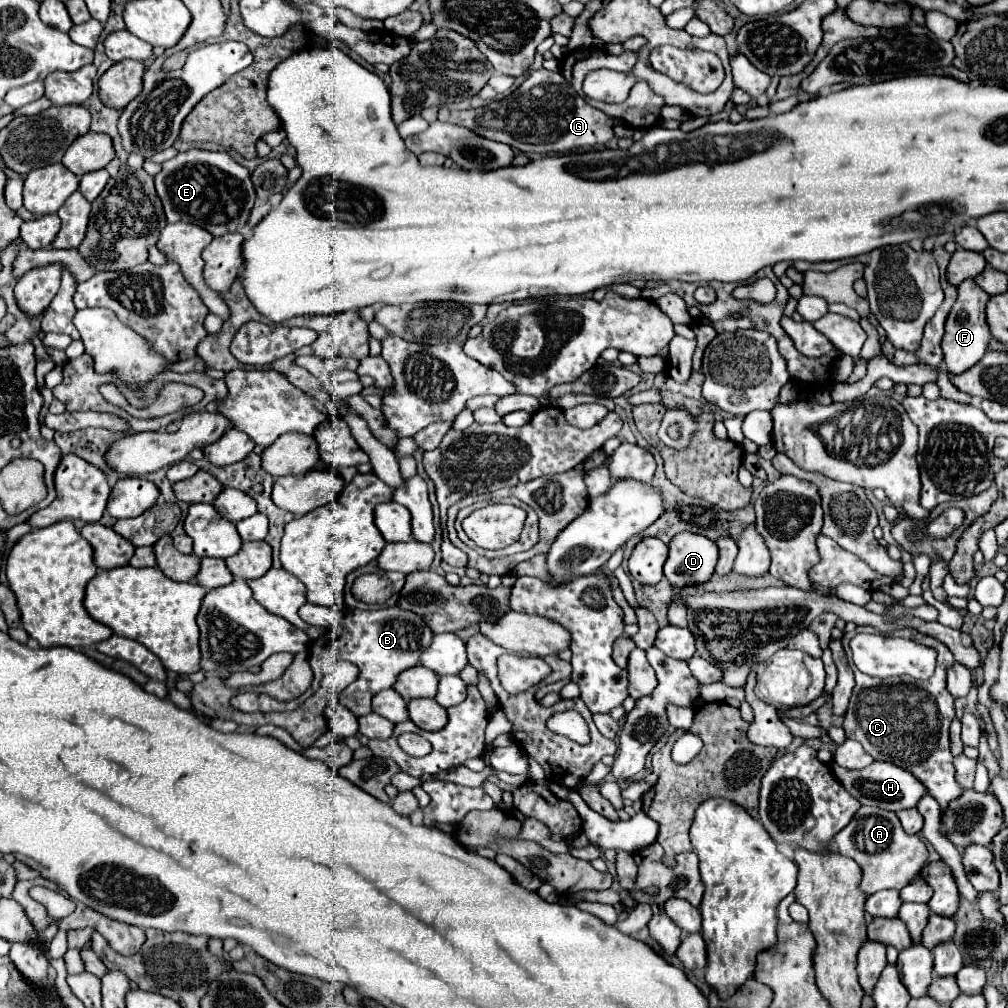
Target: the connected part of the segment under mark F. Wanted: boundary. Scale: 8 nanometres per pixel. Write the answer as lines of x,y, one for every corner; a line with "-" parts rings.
966,279
958,285
958,299
946,319
944,337
942,337
944,363
952,375
960,375
960,373
968,371
970,367
974,367
984,357
984,353
988,349
988,343
992,339
990,329
986,325
986,315
984,315
988,297
990,295
986,291
980,291
980,287
976,287
974,279

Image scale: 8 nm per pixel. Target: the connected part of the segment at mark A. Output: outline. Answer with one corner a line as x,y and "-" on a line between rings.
860,807
860,811
852,817
852,823
834,835
834,843
842,855
852,857
860,865
860,889
866,895
882,889
902,889
920,873
920,867
924,867
928,859
924,841
918,835
908,835
902,829
896,813
878,807

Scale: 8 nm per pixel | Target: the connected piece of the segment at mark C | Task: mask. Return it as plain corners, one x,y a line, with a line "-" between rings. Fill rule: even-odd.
896,629
892,631
892,635
912,639
926,647
934,647
938,653
936,671
930,679
920,679
920,685
918,679
912,679
908,675
884,681
854,671
856,687
850,699
850,707
844,715
844,731
848,739
860,741
862,747
876,761
890,761
912,771
944,809
952,799
962,793
960,785
954,779
948,739
948,727
954,719
954,697
946,689
946,669
954,663
954,657
944,643
916,629

